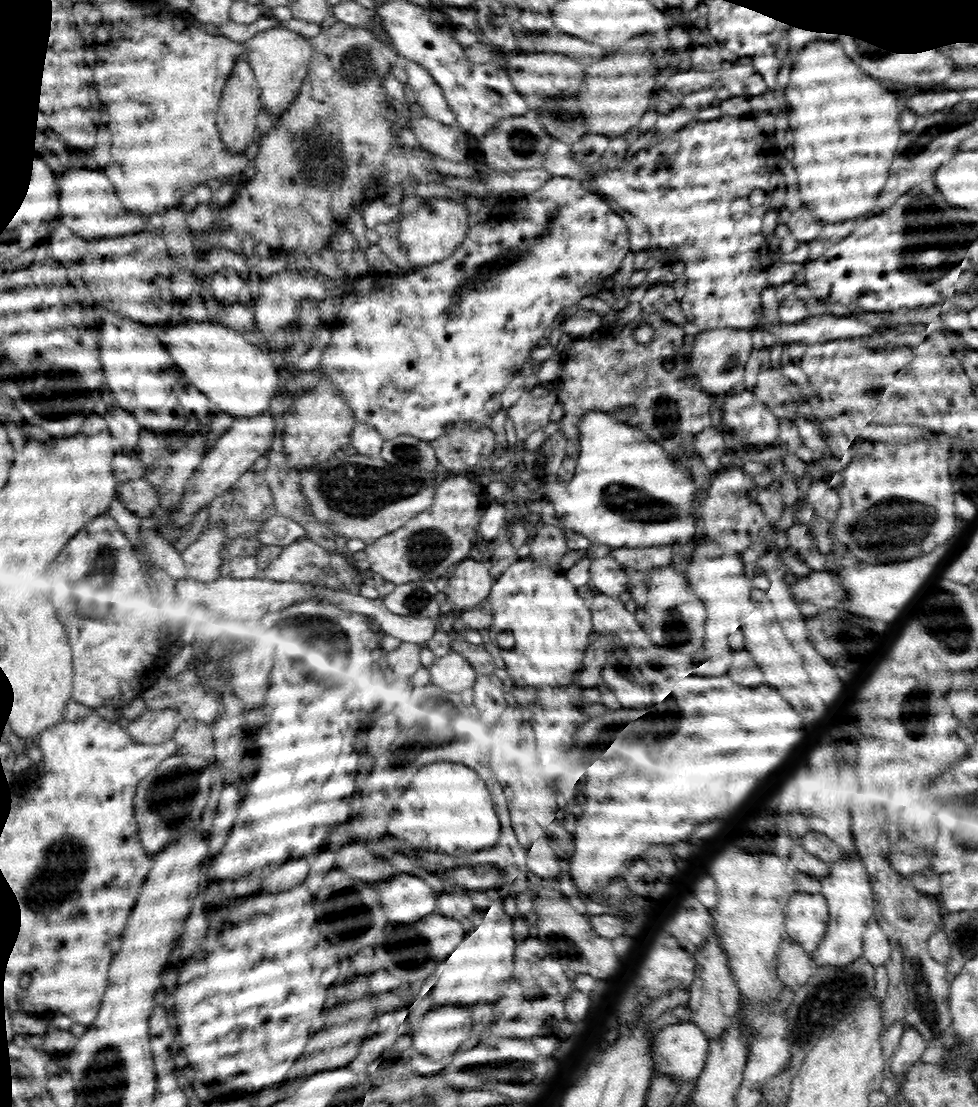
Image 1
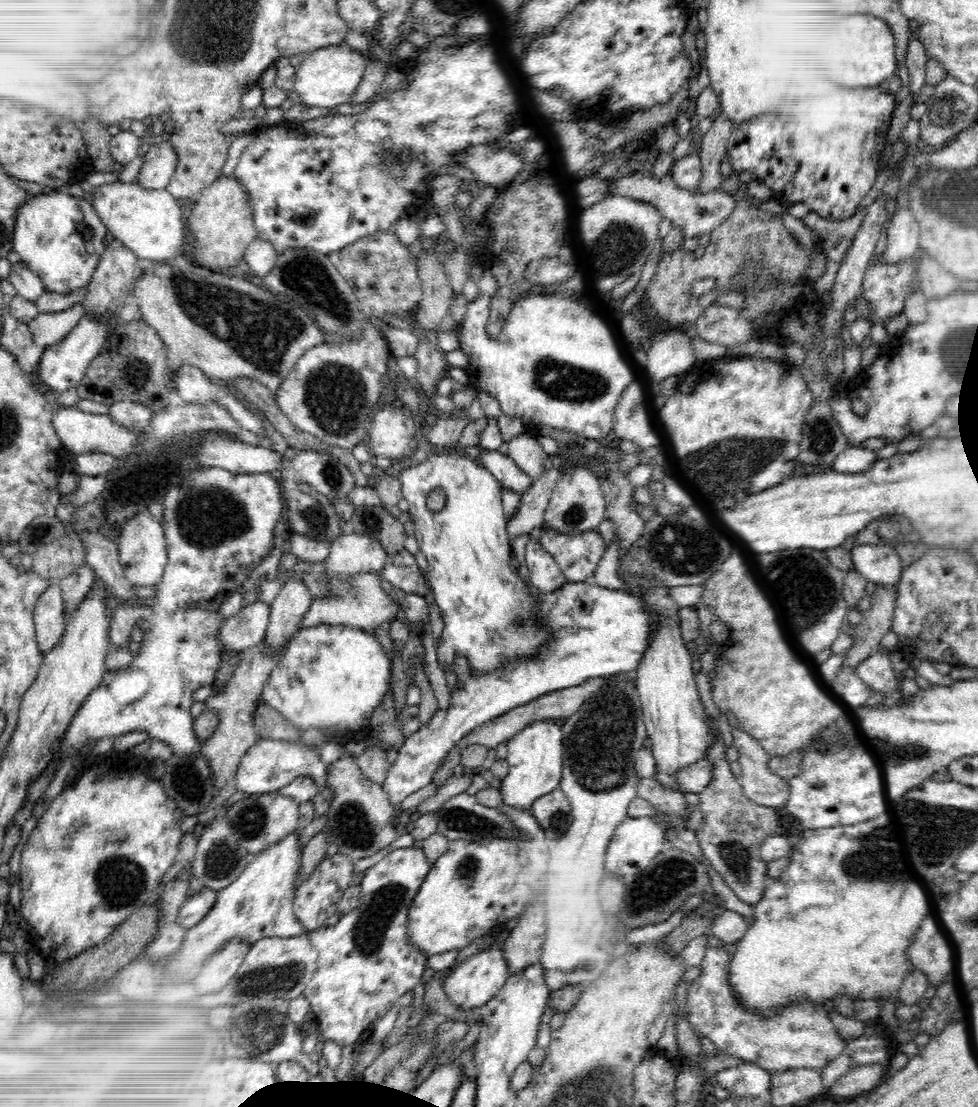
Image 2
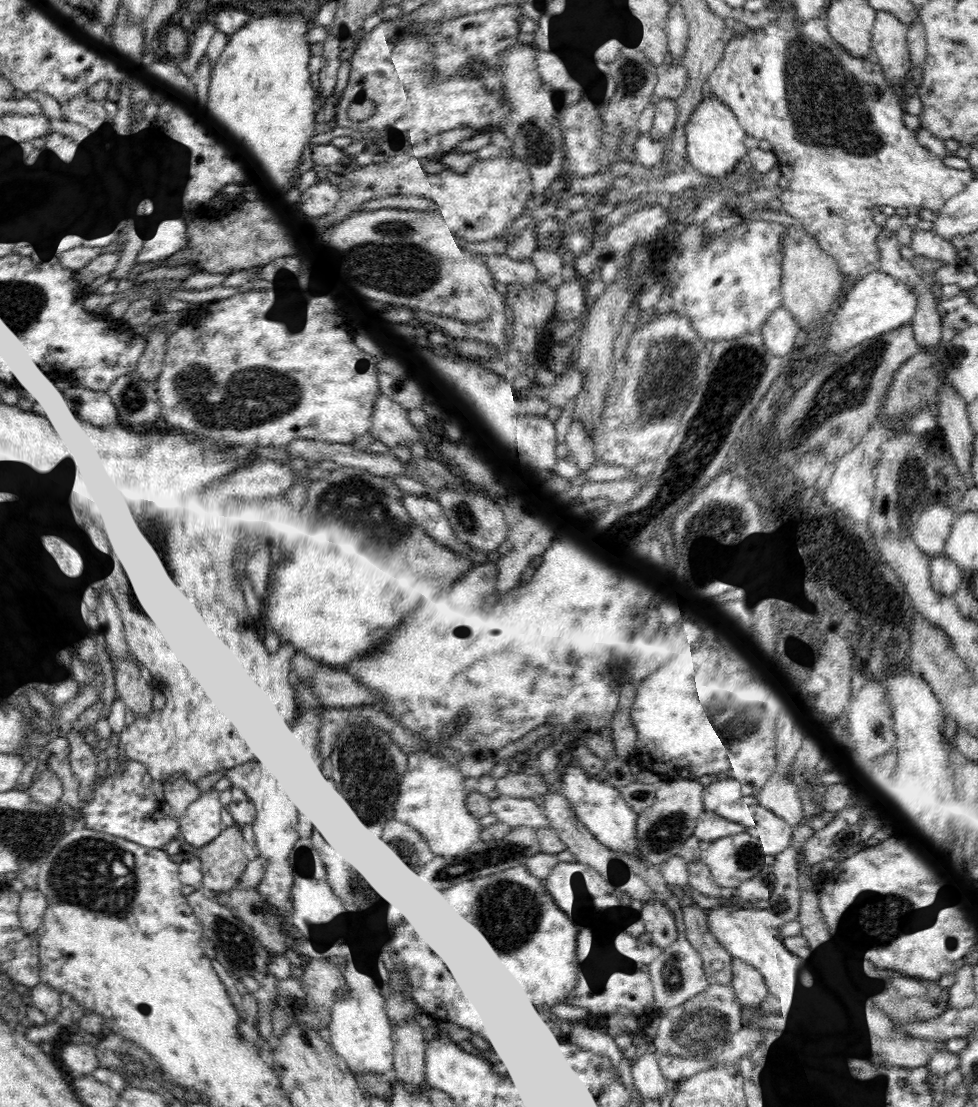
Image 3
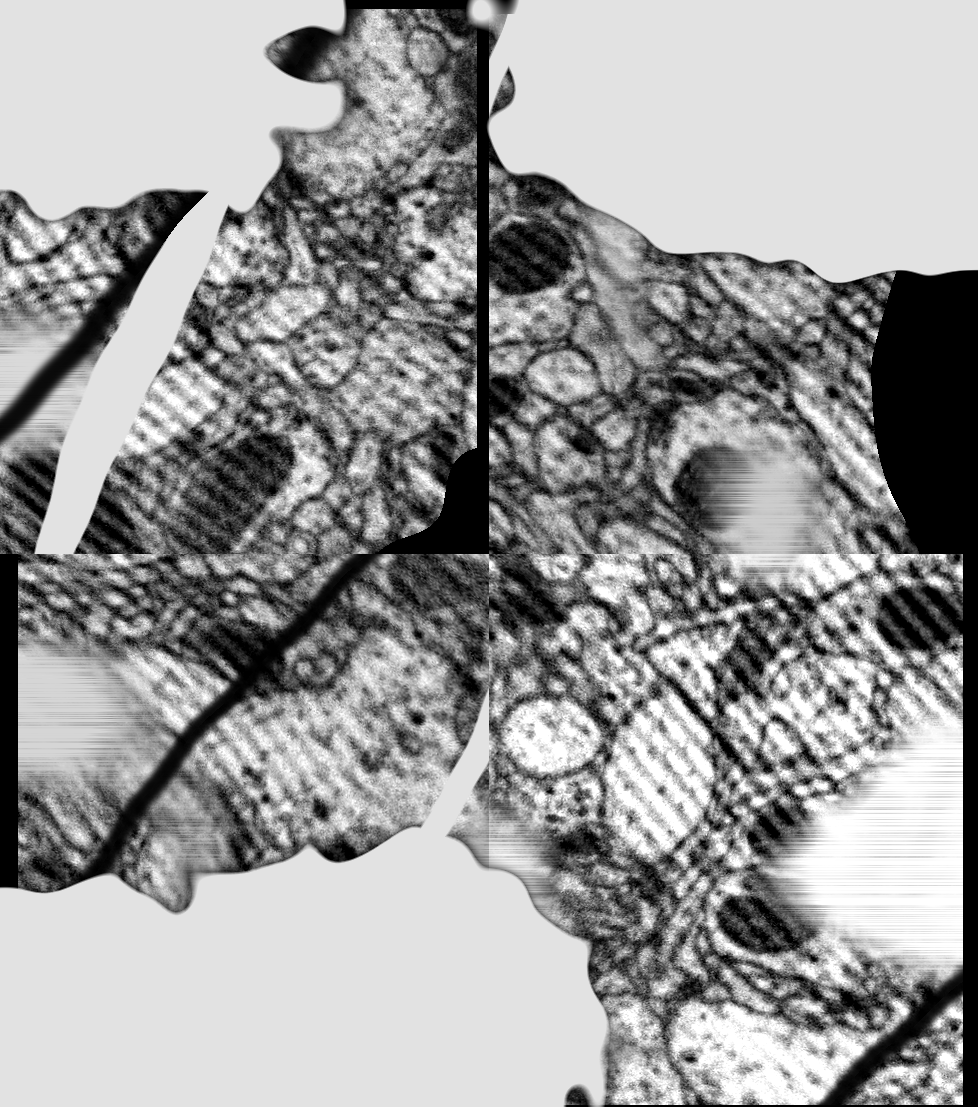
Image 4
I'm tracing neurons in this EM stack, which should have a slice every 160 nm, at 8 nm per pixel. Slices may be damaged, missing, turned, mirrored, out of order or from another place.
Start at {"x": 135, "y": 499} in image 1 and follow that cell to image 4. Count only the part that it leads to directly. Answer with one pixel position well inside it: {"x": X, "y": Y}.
{"x": 312, "y": 517}

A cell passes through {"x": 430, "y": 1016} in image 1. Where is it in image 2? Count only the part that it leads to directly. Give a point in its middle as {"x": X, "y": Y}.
{"x": 220, "y": 969}

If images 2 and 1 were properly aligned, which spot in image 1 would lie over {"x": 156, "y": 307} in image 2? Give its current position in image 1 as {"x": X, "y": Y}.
{"x": 264, "y": 478}

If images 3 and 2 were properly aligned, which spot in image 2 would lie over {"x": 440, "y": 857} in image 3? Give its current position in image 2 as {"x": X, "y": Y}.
{"x": 525, "y": 824}

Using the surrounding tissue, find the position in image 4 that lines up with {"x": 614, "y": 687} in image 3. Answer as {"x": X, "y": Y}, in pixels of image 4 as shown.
{"x": 483, "y": 803}

